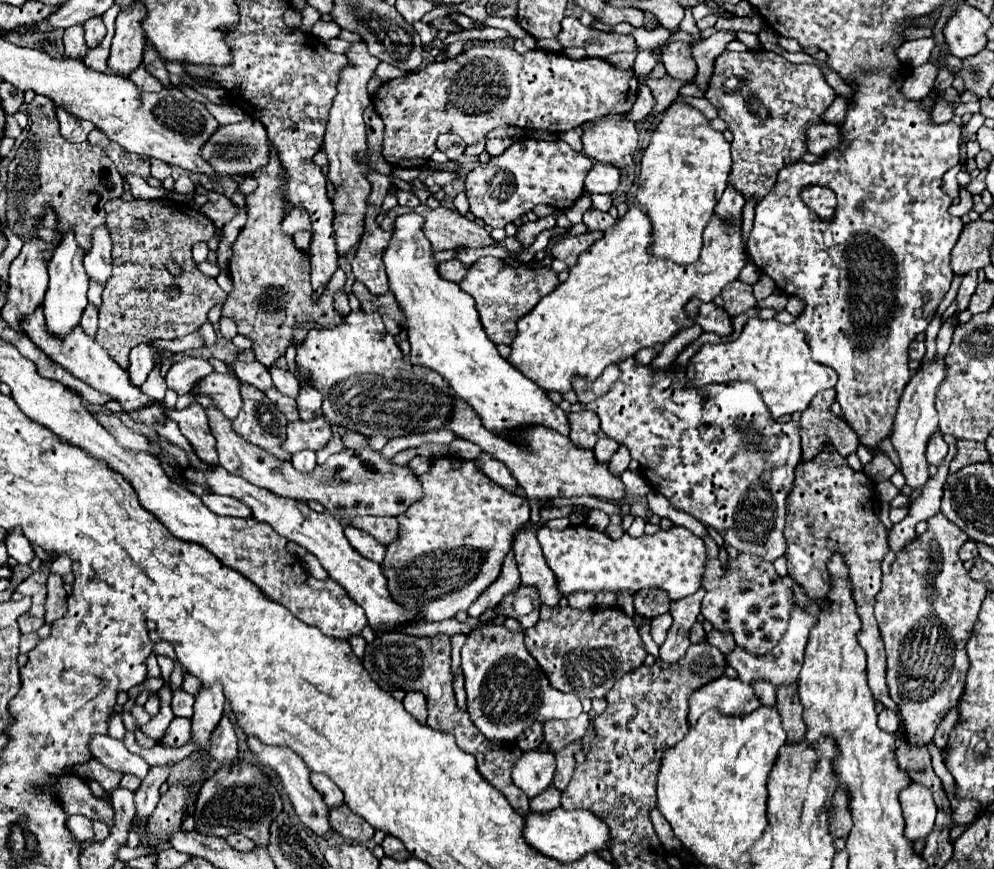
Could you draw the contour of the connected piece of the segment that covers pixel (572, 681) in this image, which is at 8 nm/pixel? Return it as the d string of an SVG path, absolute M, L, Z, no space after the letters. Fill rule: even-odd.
M541 606L537 624L525 630L525 648L539 662L539 666L543 668L543 672L547 674L551 684L555 684L557 690L573 692L579 698L605 698L605 694L613 688L613 684L621 680L627 672L639 668L647 656L641 636L629 616L617 608L601 610L597 606L587 612L579 612L569 606L557 610Z

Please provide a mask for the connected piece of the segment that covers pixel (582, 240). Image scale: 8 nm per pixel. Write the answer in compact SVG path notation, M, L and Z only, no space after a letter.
M585 232L579 236L563 238L563 240L559 240L559 244L555 244L553 258L563 260L571 268L577 262L577 258L583 252L587 252L591 248L591 244L595 244L599 238L601 238L601 232Z

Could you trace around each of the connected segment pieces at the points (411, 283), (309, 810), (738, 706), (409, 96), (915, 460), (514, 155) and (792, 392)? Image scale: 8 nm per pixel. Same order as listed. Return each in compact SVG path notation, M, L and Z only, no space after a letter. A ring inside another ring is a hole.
M409 212L395 220L391 240L383 252L383 262L389 276L389 288L407 318L411 364L441 374L489 430L513 436L517 428L539 424L569 436L571 426L567 414L549 400L547 392L543 392L537 382L523 376L519 368L499 356L495 344L487 338L479 322L475 300L463 292L459 284L445 280L439 274L439 262L427 242L423 218L419 218L419 214Z
M247 736L247 744L249 744L249 752L257 756L259 764L263 766L269 766L271 770L275 770L281 778L281 784L289 796L289 802L293 804L295 808L295 814L299 816L299 820L305 824L305 828L309 828L311 832L315 832L317 836L321 834L327 834L331 828L329 828L329 808L323 804L323 798L315 792L315 788L311 786L309 782L309 768L303 764L303 760L287 746L269 746L269 744L263 744L259 738L255 736Z
M721 676L703 688L697 688L689 698L689 726L693 726L699 716L711 708L715 708L723 716L747 716L757 710L759 698L753 688L743 684L739 678L731 680Z
M471 46L457 58L433 62L421 70L411 72L407 78L385 82L373 94L373 106L385 122L383 158L395 168L421 168L437 150L435 140L443 132L457 132L467 144L481 142L485 134L499 126L517 126L525 130L541 128L559 134L571 128L579 128L593 118L631 110L637 98L637 86L639 82L635 72L623 72L611 66L607 60L571 60L563 54L545 50L517 54L513 48Z
M943 360L941 362L927 362L921 366L919 372L915 372L909 380L909 384L903 390L903 396L899 400L899 408L897 408L897 416L895 416L895 424L893 424L893 432L891 432L891 442L895 452L899 454L899 470L905 476L905 484L911 490L923 490L927 480L929 480L929 464L925 460L925 450L927 450L927 442L929 438L937 432L937 412L935 412L935 392L941 384L941 380L945 378L945 366Z
M523 138L511 144L503 154L493 156L487 164L479 164L467 174L465 192L471 204L471 212L483 218L491 228L505 228L509 222L521 220L537 204L553 206L555 210L567 210L585 192L585 176L591 170L593 160L581 152L575 152L563 140L533 140Z
M749 318L739 338L733 342L701 346L686 368L687 387L699 388L729 380L753 382L775 420L783 414L803 412L817 392L837 384L837 372L811 358L811 350L795 324L759 318Z

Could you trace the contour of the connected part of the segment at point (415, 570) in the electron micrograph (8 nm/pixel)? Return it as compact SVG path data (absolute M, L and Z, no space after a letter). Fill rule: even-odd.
M451 454L435 458L431 468L419 476L419 482L423 486L423 498L397 516L399 538L387 546L381 570L387 576L389 592L397 604L405 610L415 610L417 620L439 622L455 618L459 610L469 610L481 592L497 580L515 532L529 522L529 500L497 486L481 472L475 460L461 460ZM399 554L403 554L403 564L393 562Z

